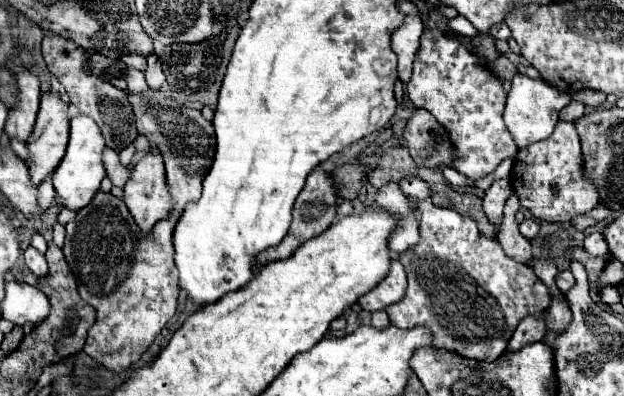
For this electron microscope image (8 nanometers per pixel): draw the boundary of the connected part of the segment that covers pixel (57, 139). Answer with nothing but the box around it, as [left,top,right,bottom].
[26,93,70,187]

